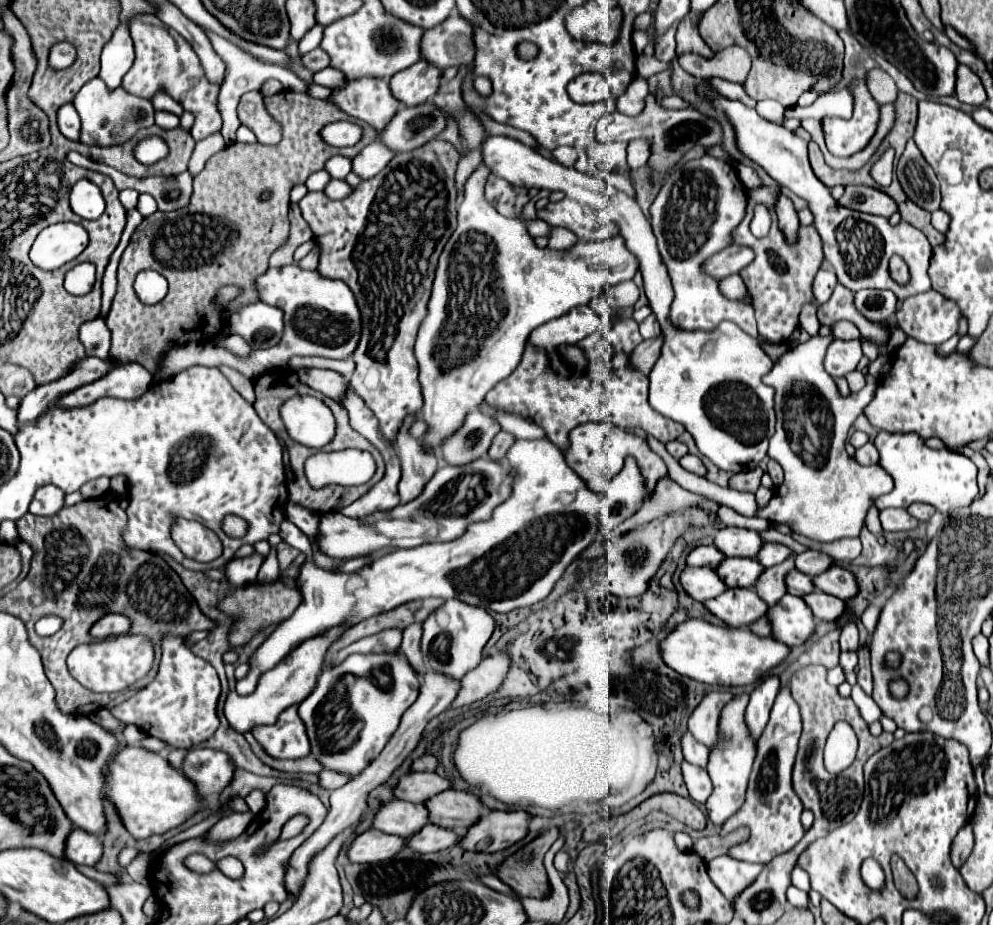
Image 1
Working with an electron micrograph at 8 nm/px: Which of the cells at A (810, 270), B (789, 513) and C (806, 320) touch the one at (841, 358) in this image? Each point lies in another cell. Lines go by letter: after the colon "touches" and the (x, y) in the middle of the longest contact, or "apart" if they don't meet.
A: apart
B: touches (824, 361)
C: apart

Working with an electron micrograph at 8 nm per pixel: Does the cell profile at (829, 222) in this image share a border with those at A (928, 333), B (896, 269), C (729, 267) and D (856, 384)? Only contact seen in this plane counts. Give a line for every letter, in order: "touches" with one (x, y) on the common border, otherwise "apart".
A: touches (914, 293)
B: touches (907, 269)
C: apart
D: apart

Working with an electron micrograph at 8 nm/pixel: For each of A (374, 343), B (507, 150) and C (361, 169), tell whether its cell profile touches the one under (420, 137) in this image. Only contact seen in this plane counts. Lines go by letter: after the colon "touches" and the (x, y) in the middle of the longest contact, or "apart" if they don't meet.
A: touches (417, 147)
B: apart
C: touches (387, 145)

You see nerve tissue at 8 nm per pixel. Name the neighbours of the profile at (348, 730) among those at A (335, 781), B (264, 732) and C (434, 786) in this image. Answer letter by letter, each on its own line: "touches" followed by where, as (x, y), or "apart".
A: touches (337, 772)
B: touches (305, 728)
C: apart

